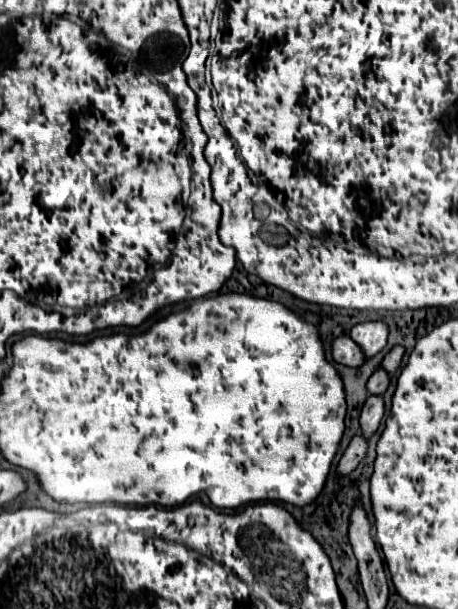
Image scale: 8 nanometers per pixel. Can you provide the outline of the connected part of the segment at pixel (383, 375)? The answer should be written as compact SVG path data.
M379 367L371 377L369 377L369 383L367 383L367 389L369 393L377 393L377 395L383 395L389 387L389 381L391 381L391 373L387 373L383 367Z

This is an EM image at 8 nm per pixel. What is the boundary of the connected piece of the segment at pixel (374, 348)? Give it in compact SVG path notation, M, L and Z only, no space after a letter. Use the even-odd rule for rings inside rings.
M367 321L367 323L355 325L349 335L365 349L367 357L373 357L387 345L389 327L383 321Z

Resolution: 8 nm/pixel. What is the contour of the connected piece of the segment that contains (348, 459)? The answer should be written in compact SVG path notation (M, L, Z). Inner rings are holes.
M357 433L357 435L351 439L349 447L345 449L345 453L343 453L341 461L339 461L337 471L339 471L341 475L351 473L351 471L353 471L353 469L359 465L359 461L365 457L367 447L369 447L369 441L367 441L367 439L365 439L361 433Z

